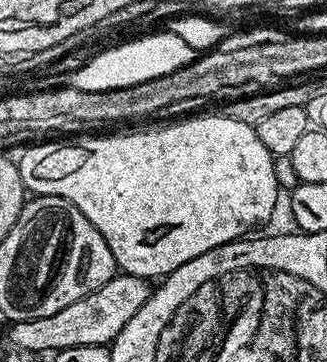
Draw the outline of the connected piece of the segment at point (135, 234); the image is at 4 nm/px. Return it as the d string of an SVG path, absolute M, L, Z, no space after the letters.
M226 114L226 116L194 116L191 120L182 120L179 124L168 125L167 128L154 128L151 132L130 132L127 136L94 136L83 144L62 144L51 152L46 144L34 144L22 157L17 157L16 163L20 170L22 187L27 193L34 196L59 196L72 202L72 206L76 206L76 210L80 210L80 214L84 214L84 218L88 218L88 222L92 222L92 226L100 230L104 242L108 242L108 250L112 250L115 265L125 275L165 278L180 266L184 266L184 262L216 246L224 246L233 240L243 239L247 234L258 230L253 228L260 227L273 214L274 207L278 204L278 196L280 197L274 157L268 146L260 142L253 124L245 124L233 114Z

